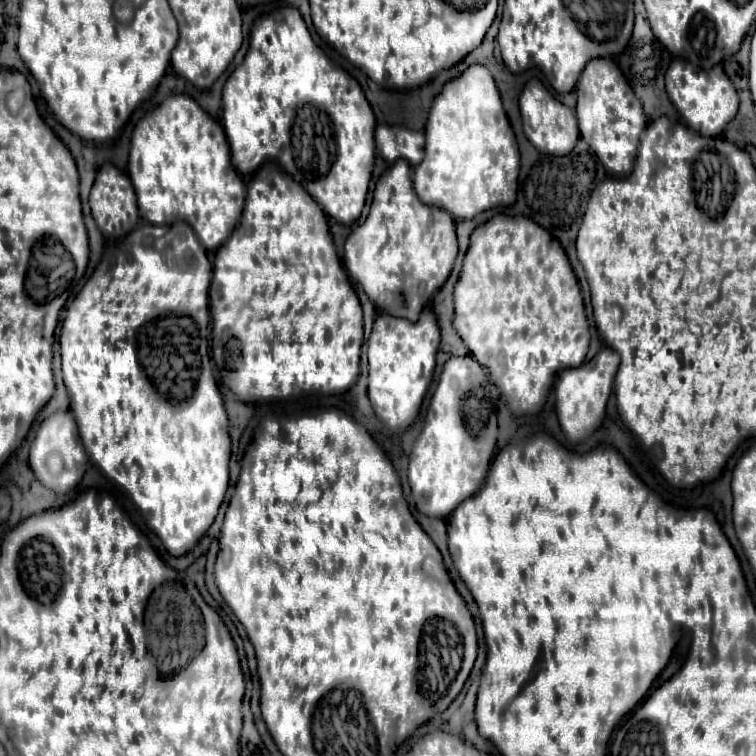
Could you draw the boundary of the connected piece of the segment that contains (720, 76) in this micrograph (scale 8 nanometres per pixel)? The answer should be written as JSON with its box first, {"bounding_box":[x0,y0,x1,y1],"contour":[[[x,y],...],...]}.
{"bounding_box":[666,59,738,137],"contour":[[[676,59],[666,71],[666,91],[678,113],[684,117],[684,123],[706,137],[718,137],[738,111],[738,93],[720,65],[710,71],[702,71],[698,67],[690,67],[690,63],[682,59]]]}

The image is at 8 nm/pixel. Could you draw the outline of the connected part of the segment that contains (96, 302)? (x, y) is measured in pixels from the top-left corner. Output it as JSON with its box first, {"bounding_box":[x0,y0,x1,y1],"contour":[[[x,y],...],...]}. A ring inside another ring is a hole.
{"bounding_box":[60,221,230,557],"contour":[[[144,221],[136,231],[130,233],[130,245],[118,243],[116,247],[108,249],[94,275],[86,281],[78,297],[68,307],[60,333],[64,385],[70,395],[70,411],[78,423],[80,441],[86,447],[86,453],[110,479],[130,493],[152,531],[174,557],[186,555],[194,549],[194,545],[214,523],[218,507],[224,501],[230,481],[228,417],[222,395],[214,381],[209,355],[202,357],[202,369],[197,371],[199,374],[194,391],[188,401],[170,403],[170,399],[158,395],[154,385],[144,375],[138,355],[126,341],[126,335],[142,327],[146,321],[166,315],[192,317],[198,329],[206,329],[210,321],[210,277],[212,265],[206,257],[206,251],[186,223],[176,223],[172,227],[150,227],[150,223]]]}

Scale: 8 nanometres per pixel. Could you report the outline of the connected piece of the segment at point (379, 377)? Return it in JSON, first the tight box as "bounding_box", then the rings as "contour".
{"bounding_box":[368,309,440,429],"contour":[[[424,309],[418,323],[394,319],[380,313],[368,339],[368,399],[376,417],[390,429],[406,429],[418,417],[422,399],[436,367],[440,331],[430,309]]]}

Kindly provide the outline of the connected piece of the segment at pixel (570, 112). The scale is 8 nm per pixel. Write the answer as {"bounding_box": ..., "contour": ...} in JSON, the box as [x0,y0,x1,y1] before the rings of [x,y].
{"bounding_box":[520,81,578,155],"contour":[[[530,81],[526,85],[526,89],[520,95],[520,113],[522,113],[522,123],[524,123],[524,133],[528,137],[528,141],[544,155],[568,155],[578,137],[578,121],[574,115],[574,109],[568,109],[566,105],[562,105],[560,101],[556,101],[552,97],[552,93],[540,83],[540,81]]]}

